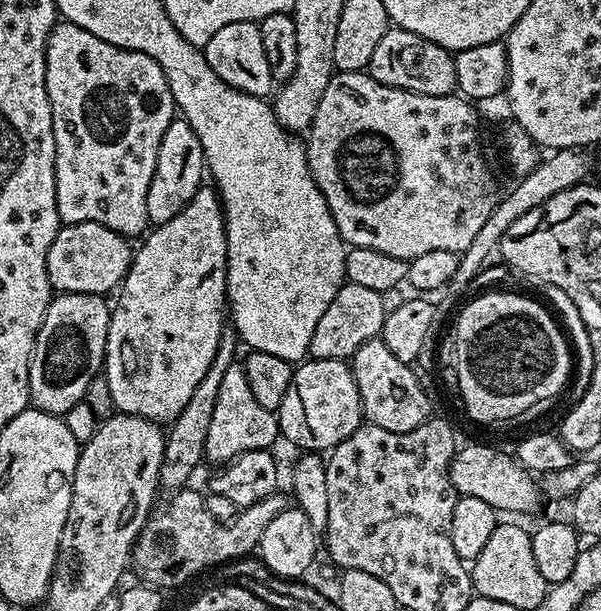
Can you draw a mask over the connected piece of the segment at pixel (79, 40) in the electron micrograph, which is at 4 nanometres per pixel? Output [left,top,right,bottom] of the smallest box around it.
[46,20,177,236]

